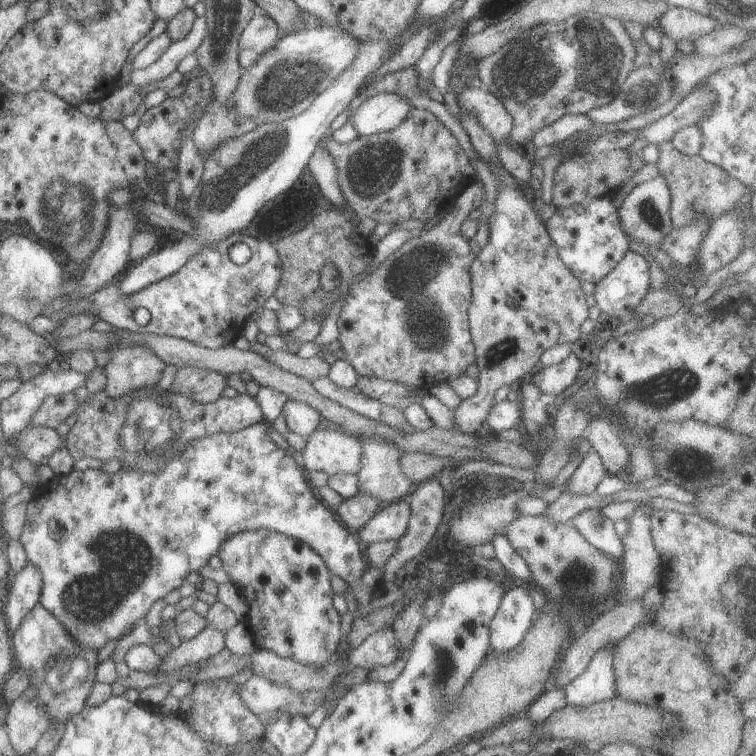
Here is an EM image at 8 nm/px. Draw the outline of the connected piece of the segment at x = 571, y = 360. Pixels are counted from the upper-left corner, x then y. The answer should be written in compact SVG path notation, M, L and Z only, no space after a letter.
M570 353L554 366L536 367L530 374L530 383L539 394L564 394L564 391L574 383L579 370L580 362L577 356Z

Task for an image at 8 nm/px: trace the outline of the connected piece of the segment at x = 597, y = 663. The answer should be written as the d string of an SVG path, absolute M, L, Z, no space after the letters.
M609 642L601 646L583 672L578 674L565 687L565 706L579 708L589 706L593 702L603 702L614 696L615 683L613 681L613 646L616 642Z

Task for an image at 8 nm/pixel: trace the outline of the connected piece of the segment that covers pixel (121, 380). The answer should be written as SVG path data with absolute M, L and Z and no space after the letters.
M111 346L105 350L109 361L104 367L105 392L109 398L121 398L129 392L153 386L161 378L164 362L143 346Z

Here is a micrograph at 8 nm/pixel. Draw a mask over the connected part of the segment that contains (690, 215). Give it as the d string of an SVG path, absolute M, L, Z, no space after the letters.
M669 141L657 145L657 177L664 179L670 193L670 224L683 227L694 220L696 215L717 218L724 214L726 208L747 206L751 190L732 180L723 170L704 162L698 155L686 156L671 147Z

